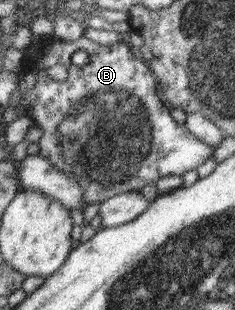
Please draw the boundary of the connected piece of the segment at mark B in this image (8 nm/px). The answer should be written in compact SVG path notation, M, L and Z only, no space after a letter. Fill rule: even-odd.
M54 36L49 37L49 40L45 42L32 41L31 45L24 49L24 61L23 70L33 70L37 75L37 81L35 85L27 92L28 107L27 117L31 119L33 125L37 126L43 131L42 136L39 138L38 145L40 147L40 156L48 159L53 163L54 167L59 171L66 173L68 178L76 181L82 187L84 206L90 203L102 202L107 198L125 193L125 192L139 192L144 184L156 183L160 177L165 176L183 176L187 171L197 169L199 165L205 163L207 159L213 158L214 149L207 145L204 141L201 141L198 137L195 137L183 124L177 124L177 121L171 116L170 110L163 105L164 99L159 91L158 82L156 77L152 74L147 62L135 51L133 51L130 45L123 43L122 41L115 43L114 45L104 44L100 45L86 39L85 36L81 36L80 39L71 42L63 42L57 40ZM77 51L85 51L89 55L89 62L85 66L78 67L71 62L71 55ZM55 65L63 65L67 69L68 77L64 81L56 81L47 74L49 67L55 67Z

